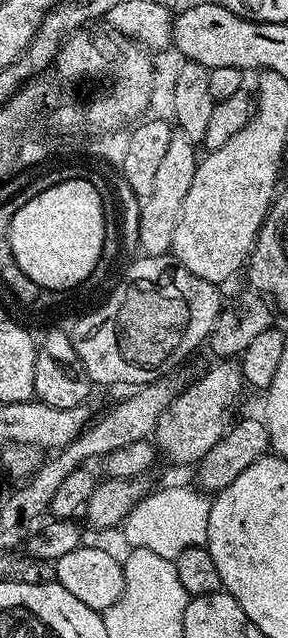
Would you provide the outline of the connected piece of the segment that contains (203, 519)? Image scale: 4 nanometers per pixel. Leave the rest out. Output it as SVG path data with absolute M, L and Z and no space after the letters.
M194 485L191 486L167 486L164 490L152 489L144 494L121 523L123 538L128 542L128 547L157 552L157 556L173 560L181 556L185 548L204 545L209 528L211 498Z

